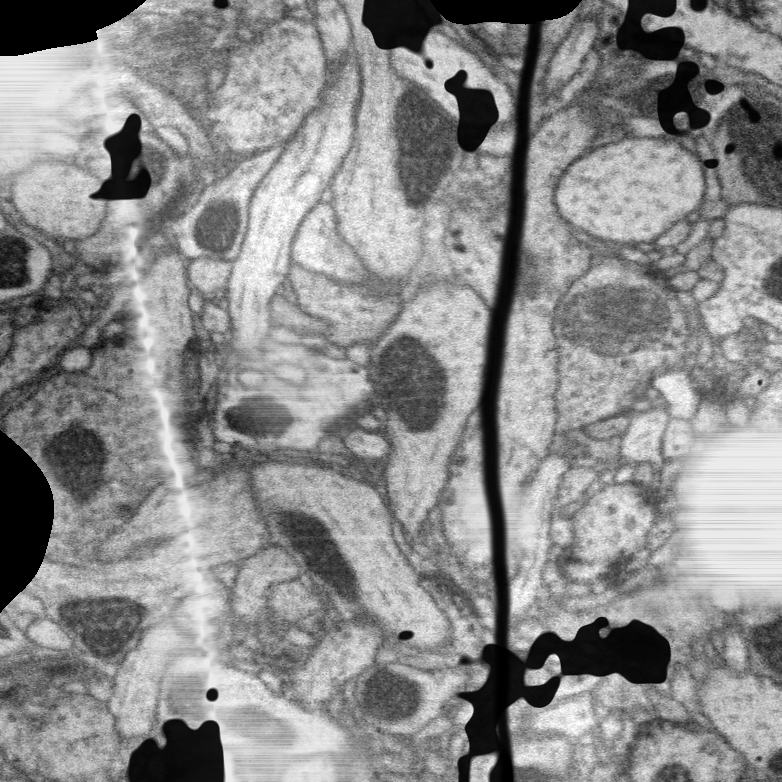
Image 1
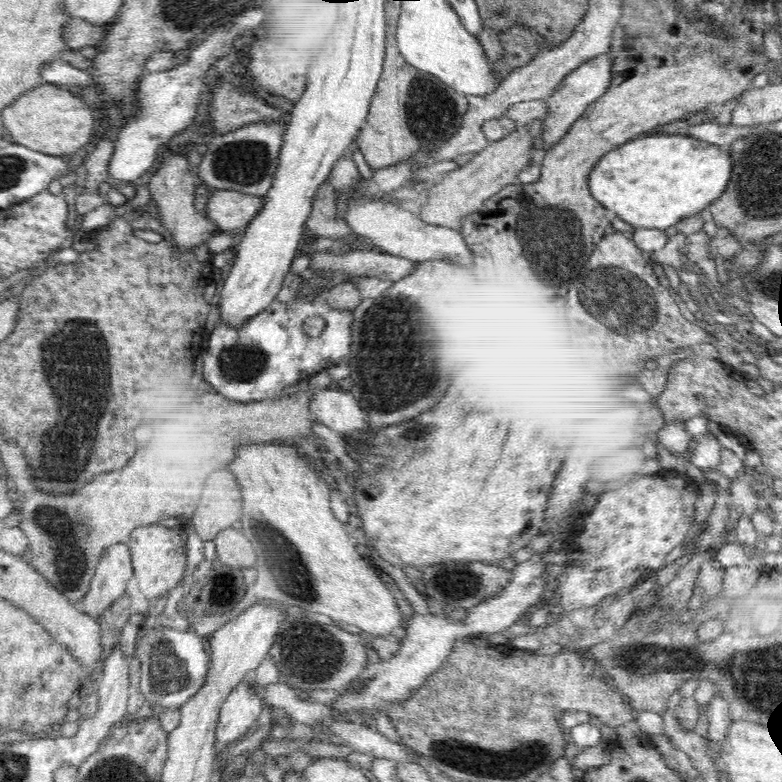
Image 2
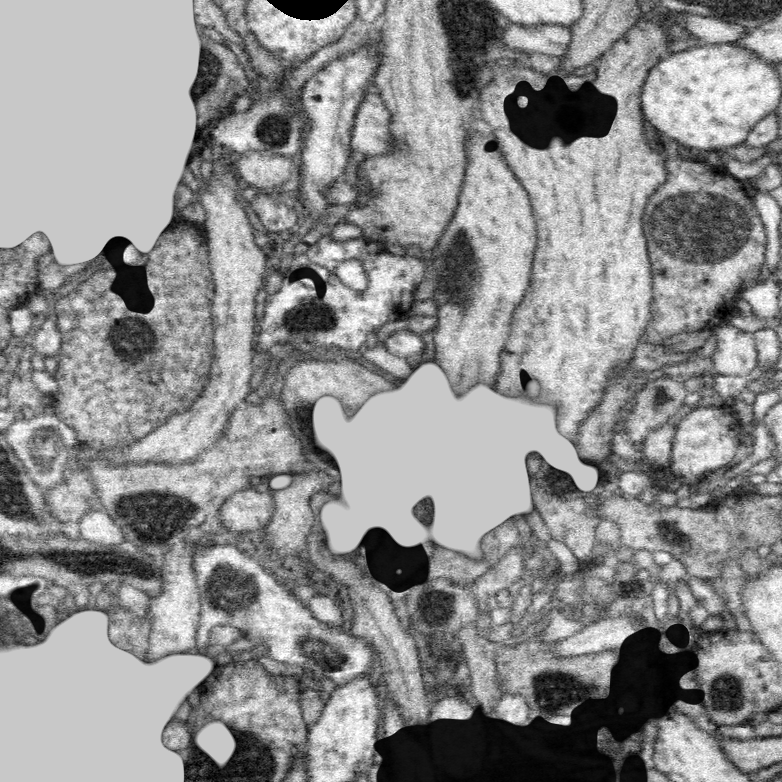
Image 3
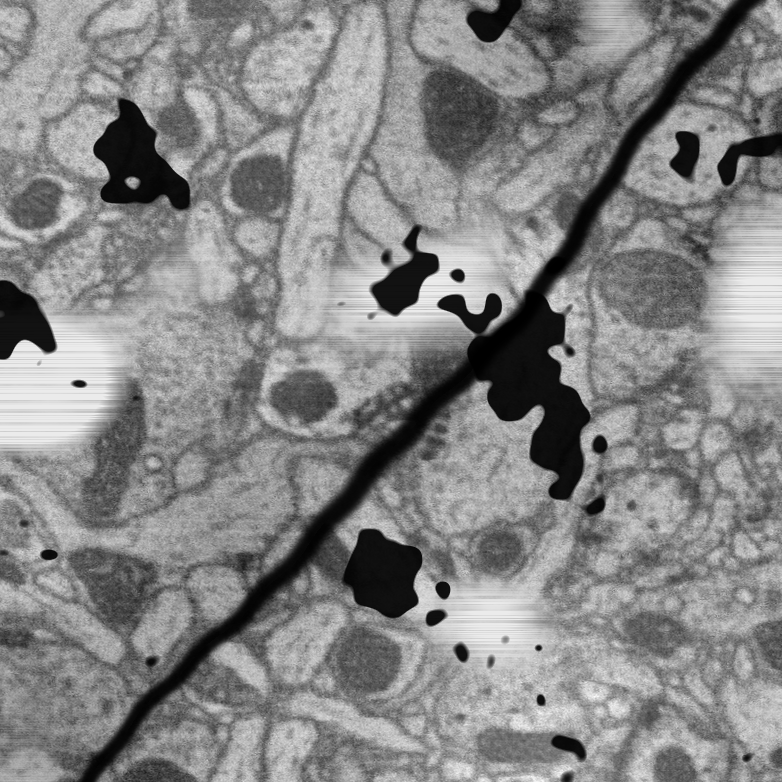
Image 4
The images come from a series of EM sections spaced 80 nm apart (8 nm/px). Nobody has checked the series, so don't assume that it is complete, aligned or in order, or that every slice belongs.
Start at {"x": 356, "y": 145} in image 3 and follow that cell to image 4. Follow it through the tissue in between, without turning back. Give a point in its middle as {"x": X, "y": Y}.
{"x": 378, "y": 217}

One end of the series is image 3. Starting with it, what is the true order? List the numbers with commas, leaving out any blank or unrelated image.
3, 1, 4, 2

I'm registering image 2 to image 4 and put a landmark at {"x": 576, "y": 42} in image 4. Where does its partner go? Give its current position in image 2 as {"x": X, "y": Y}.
{"x": 532, "y": 47}

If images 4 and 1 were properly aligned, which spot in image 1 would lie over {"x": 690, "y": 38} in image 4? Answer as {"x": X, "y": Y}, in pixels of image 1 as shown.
{"x": 596, "y": 44}

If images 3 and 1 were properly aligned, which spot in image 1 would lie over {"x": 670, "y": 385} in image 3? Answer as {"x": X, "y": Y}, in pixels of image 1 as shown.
{"x": 577, "y": 471}

